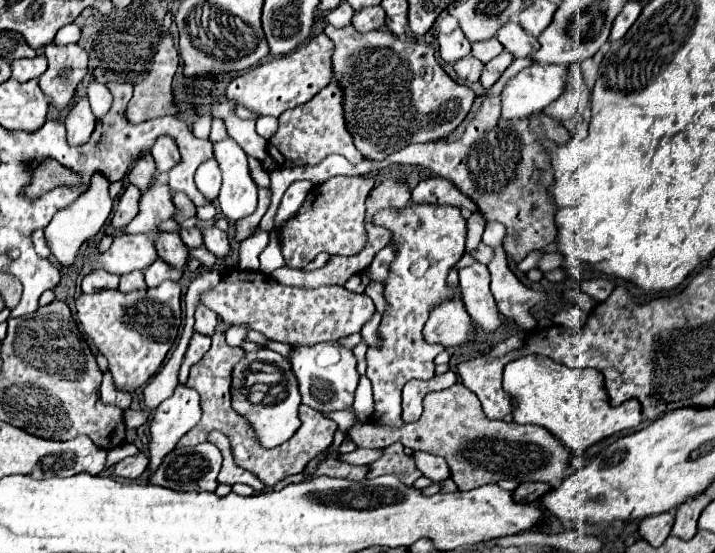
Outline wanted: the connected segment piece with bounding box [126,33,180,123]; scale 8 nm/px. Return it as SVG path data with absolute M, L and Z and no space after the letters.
M166 33L166 37L162 39L162 45L158 47L154 59L152 59L152 67L148 71L148 75L144 77L144 81L140 81L134 87L134 95L128 103L126 109L126 117L130 119L130 123L142 123L146 119L154 119L154 117L162 117L162 115L178 115L178 107L174 103L174 93L172 93L172 77L176 73L180 65L180 57L178 57L178 49L174 47L174 41L170 37L170 33Z

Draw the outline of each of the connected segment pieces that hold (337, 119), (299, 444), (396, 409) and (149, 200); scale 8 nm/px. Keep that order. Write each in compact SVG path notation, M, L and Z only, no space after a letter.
M332 81L328 87L324 87L312 101L284 111L278 117L276 135L268 141L268 155L274 159L278 167L316 165L330 153L338 153L346 157L350 163L360 163L364 159L362 153L354 147L352 135L346 129L342 109L342 87L338 85L338 81Z
M214 333L212 335L212 347L210 351L202 357L200 363L196 363L190 369L187 386L195 389L200 393L200 405L202 405L202 419L198 421L198 425L194 429L190 429L178 445L182 447L192 447L198 445L198 439L206 439L206 435L212 429L222 431L230 443L232 443L232 453L234 453L234 461L238 467L248 469L250 473L254 473L256 477L260 477L266 487L274 487L278 481L286 479L288 475L296 475L302 473L306 463L310 459L314 459L320 451L322 445L332 445L332 435L336 431L336 423L326 419L320 411L314 411L306 405L300 405L298 417L300 417L300 429L280 447L274 449L262 449L258 447L258 443L254 441L254 433L252 429L246 425L246 419L242 415L238 415L232 405L230 405L230 375L232 375L232 367L244 357L244 351L240 347L228 347L224 341L224 333Z
M408 205L404 209L382 209L372 217L374 225L386 227L392 233L392 245L396 247L396 257L390 263L388 277L384 281L384 297L388 301L388 309L382 315L380 327L378 327L378 337L382 337L382 345L368 349L366 351L366 361L368 361L368 371L366 377L372 381L374 389L374 415L382 425L392 425L392 427L402 427L402 407L400 407L400 393L402 387L410 379L430 379L434 377L434 357L444 351L442 345L428 345L422 339L422 327L428 321L428 315L434 307L448 299L456 299L460 295L458 287L448 287L446 277L448 269L464 255L464 241L466 241L466 219L460 215L458 207L452 205Z
M154 175L152 187L146 189L146 193L142 193L142 197L140 197L138 215L130 221L130 225L126 225L126 229L114 231L112 237L124 235L124 233L146 233L146 235L150 235L150 239L156 239L156 235L158 235L156 225L164 219L172 219L172 215L176 211L170 199L172 199L172 191L170 191L168 183L158 179L158 175Z

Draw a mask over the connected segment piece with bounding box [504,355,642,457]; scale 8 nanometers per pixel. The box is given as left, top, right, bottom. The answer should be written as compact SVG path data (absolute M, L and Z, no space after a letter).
M538 355L520 357L506 365L504 391L516 399L514 423L548 429L576 457L582 457L594 443L618 431L638 427L642 421L642 409L636 399L618 407L610 405L604 391L604 377L596 369L570 369Z

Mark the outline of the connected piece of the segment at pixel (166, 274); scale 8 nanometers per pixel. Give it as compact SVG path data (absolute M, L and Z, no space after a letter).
M156 259L148 269L146 269L146 285L148 287L158 287L162 281L178 281L182 277L182 269L170 267L162 259Z

